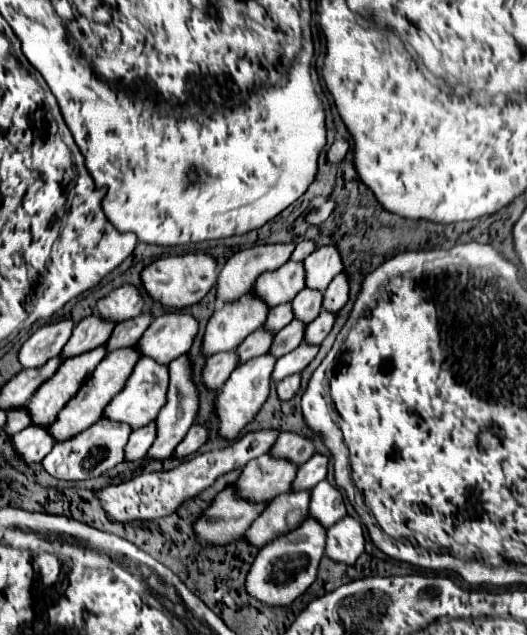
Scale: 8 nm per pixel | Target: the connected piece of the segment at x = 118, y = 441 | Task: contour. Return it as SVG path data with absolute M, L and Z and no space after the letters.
M104 416L86 428L84 432L70 436L64 442L56 442L52 452L42 460L42 466L48 474L62 480L88 480L96 478L108 470L112 470L116 464L124 462L124 446L128 444L128 436L132 434L132 428L128 424L112 424L112 420L104 420Z

